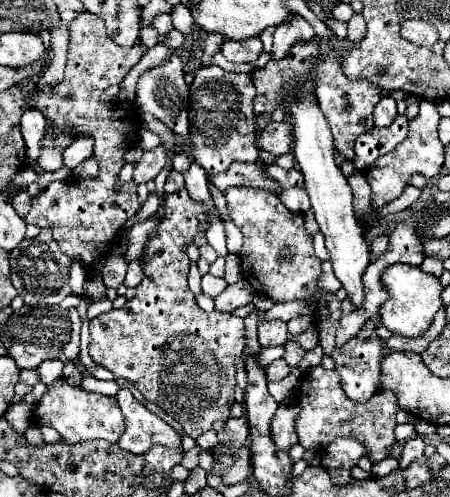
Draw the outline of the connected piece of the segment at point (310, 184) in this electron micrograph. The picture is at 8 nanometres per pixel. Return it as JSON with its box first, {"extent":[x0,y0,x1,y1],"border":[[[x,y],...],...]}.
{"extent":[287,96,371,308],"border":[[[287,96],[291,118],[293,118],[293,140],[295,140],[295,158],[305,176],[305,190],[311,198],[311,210],[315,220],[325,236],[325,246],[331,254],[333,272],[339,278],[341,286],[347,290],[347,296],[355,308],[359,308],[365,300],[361,276],[371,262],[367,240],[363,238],[363,226],[359,226],[353,212],[353,196],[347,184],[347,178],[335,164],[335,146],[329,130],[329,122],[323,116],[319,104],[313,104],[313,98],[305,96],[297,100],[295,96]]]}

